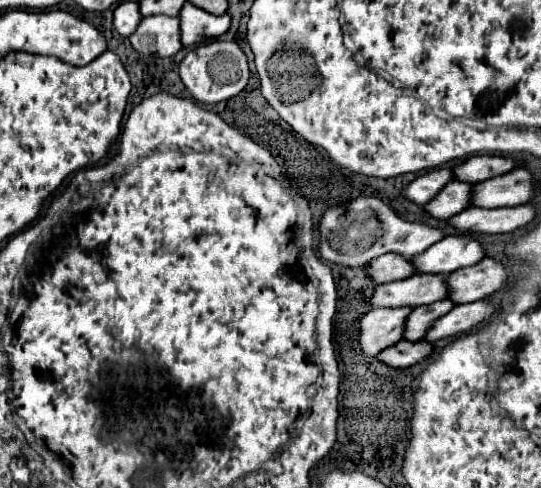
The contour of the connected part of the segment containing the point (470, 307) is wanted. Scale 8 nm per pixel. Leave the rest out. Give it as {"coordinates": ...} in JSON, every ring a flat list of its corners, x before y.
{"coordinates":[[474,301,466,305,454,305,444,317,438,317,424,335,424,341,434,343,438,339,456,337,468,333,474,325,482,323,496,311,496,305,490,301]]}

